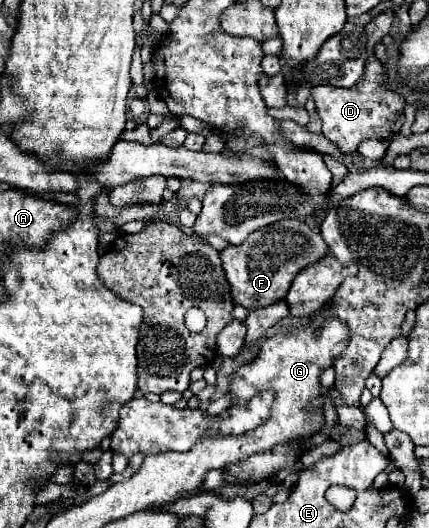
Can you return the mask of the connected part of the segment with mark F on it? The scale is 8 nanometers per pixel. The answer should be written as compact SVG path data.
M282 220L276 222L276 226L254 230L240 246L226 246L220 252L220 258L226 278L232 286L234 304L242 304L244 308L250 310L250 308L270 306L282 300L292 284L292 278L304 266L320 260L326 254L328 246L320 234L312 232L300 220Z

